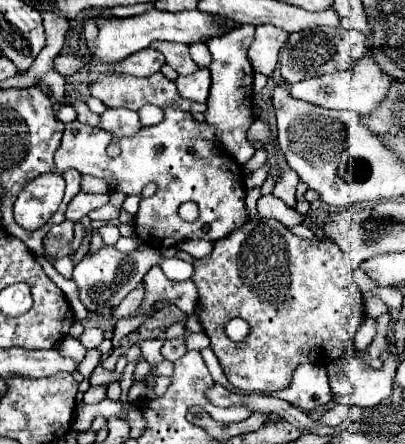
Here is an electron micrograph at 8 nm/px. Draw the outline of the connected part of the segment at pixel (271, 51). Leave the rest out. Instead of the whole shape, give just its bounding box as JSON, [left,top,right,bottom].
[249,24,289,76]

